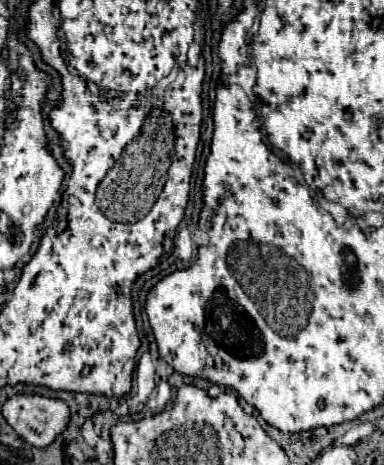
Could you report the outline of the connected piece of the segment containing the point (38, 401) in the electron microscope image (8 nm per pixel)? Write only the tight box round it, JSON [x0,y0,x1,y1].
[2,395,70,447]

